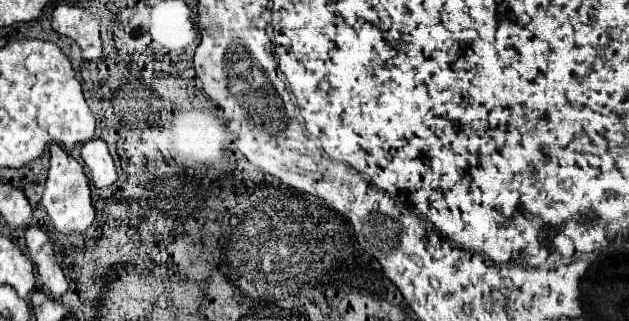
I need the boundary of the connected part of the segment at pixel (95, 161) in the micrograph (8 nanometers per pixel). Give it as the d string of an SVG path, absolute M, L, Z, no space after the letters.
M103 139L87 141L81 149L81 159L89 167L91 177L99 189L115 183L115 179L117 179L115 163L113 163L113 157L109 155L107 143Z

